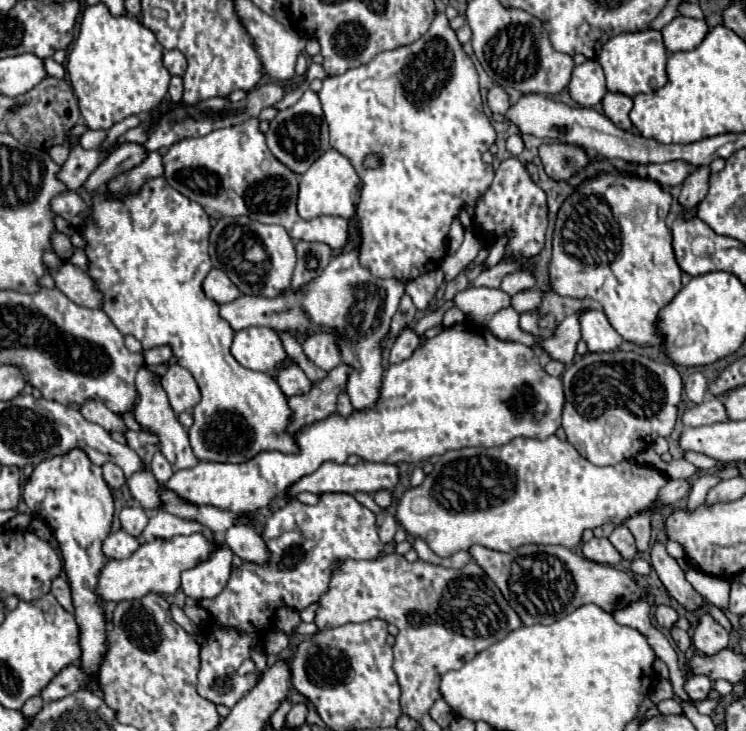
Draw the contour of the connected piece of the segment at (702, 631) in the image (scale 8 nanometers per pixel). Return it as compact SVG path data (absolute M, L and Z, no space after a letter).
M702 612L698 624L694 624L694 646L704 656L714 656L728 648L728 632L708 612Z

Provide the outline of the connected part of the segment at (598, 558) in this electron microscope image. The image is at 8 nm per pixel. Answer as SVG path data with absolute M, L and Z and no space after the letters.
M592 538L582 544L582 556L598 564L618 564L622 558L608 538Z

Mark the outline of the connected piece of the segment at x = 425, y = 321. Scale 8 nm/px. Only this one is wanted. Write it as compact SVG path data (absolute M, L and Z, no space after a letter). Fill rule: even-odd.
M448 300L444 303L443 306L438 308L438 312L433 311L421 318L415 325L415 331L419 336L423 336L424 332L434 326L438 326L442 323L444 313L454 306L453 300Z

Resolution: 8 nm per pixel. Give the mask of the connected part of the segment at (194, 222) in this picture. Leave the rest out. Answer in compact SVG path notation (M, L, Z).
M160 176L148 180L140 192L126 194L122 198L112 198L108 190L94 194L88 210L82 212L80 218L82 226L78 232L86 240L84 252L88 258L86 274L102 292L102 310L122 334L134 332L134 338L140 340L144 350L170 346L178 364L194 376L202 392L202 400L194 408L194 424L188 432L194 454L200 460L240 464L264 450L296 452L294 436L286 432L292 418L286 396L270 374L248 370L236 362L230 354L234 330L220 318L220 306L202 290L202 280L212 270L208 256L210 222L204 208L182 196L164 180L164 176Z

